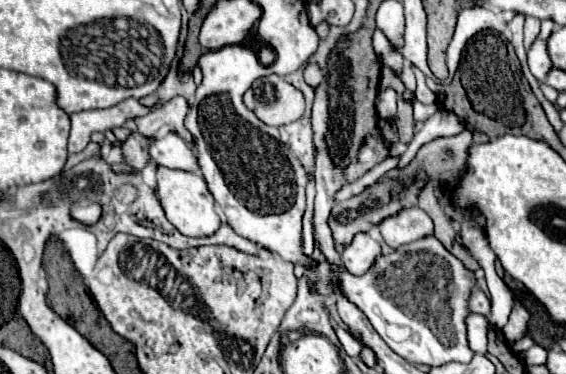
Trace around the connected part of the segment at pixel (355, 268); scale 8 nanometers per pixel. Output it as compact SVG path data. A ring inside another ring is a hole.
M357 234L353 242L345 246L341 260L347 272L365 274L379 254L381 254L381 248L369 234Z

